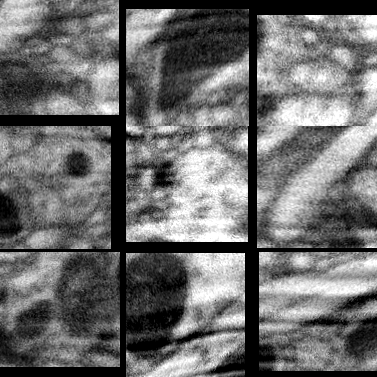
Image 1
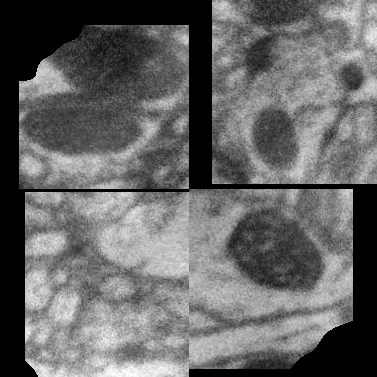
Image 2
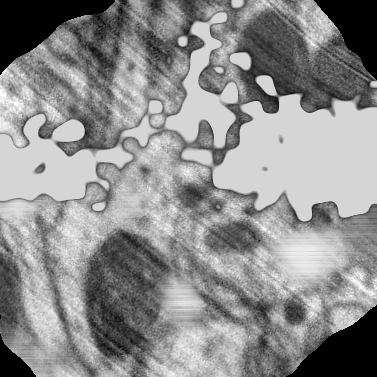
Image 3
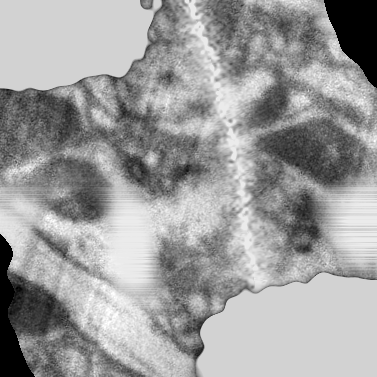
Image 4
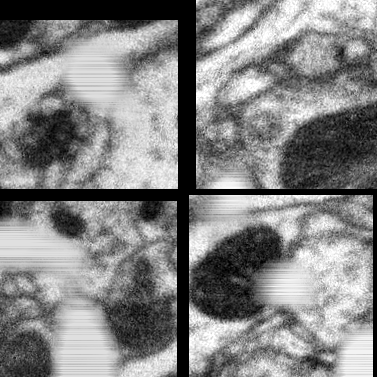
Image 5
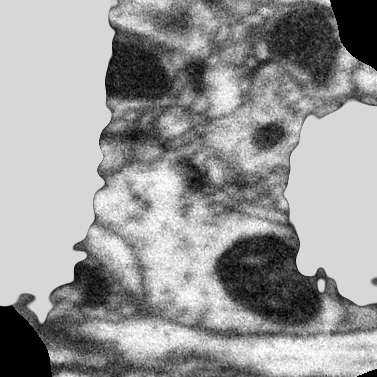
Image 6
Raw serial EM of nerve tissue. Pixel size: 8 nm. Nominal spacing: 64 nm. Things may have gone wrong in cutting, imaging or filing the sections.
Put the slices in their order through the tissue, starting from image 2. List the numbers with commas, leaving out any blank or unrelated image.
2, 3, 5, 6, 1, 4

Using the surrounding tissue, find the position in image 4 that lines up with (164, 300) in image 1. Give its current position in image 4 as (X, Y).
(69, 201)

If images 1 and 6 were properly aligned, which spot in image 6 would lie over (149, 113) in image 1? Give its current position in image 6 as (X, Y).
(185, 92)

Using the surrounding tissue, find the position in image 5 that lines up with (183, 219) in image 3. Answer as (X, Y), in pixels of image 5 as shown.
(223, 360)

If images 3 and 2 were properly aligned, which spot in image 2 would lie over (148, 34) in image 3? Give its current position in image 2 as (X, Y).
(62, 210)

